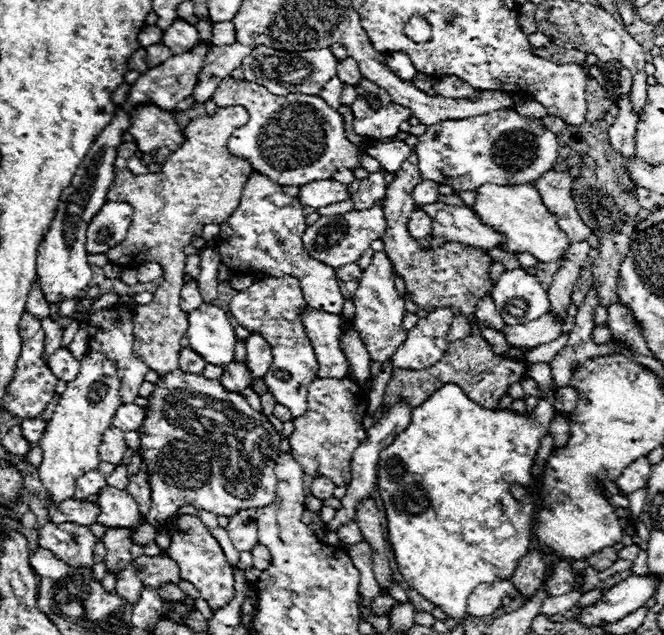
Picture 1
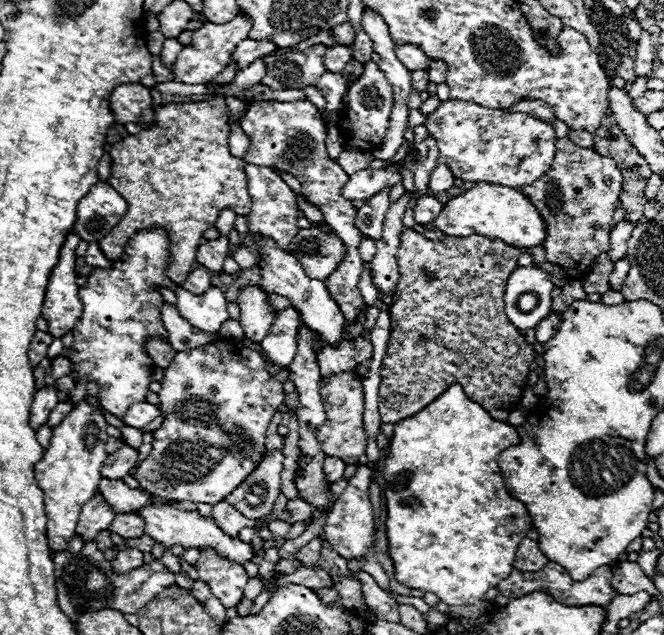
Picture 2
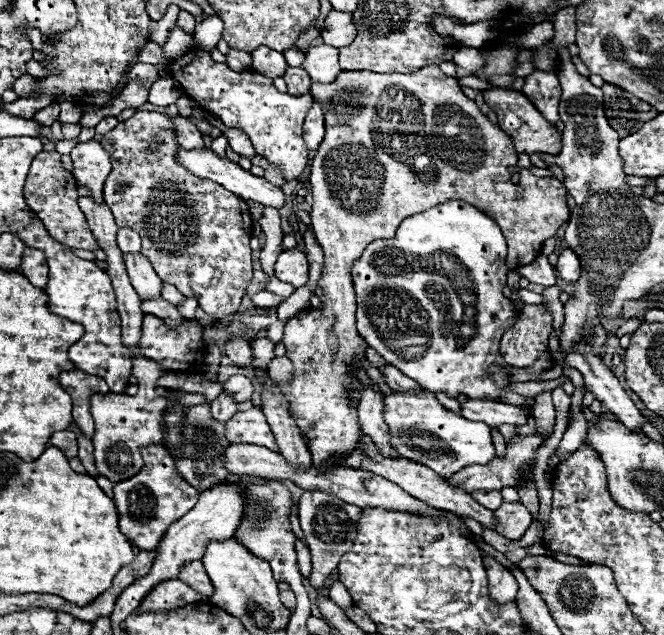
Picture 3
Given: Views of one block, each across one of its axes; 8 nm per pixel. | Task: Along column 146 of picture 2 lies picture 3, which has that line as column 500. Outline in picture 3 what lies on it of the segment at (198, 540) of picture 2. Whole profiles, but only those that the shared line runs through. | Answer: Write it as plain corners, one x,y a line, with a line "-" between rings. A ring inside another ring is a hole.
504,502
502,508
494,510
494,518
498,522
494,530
512,542
520,540
532,522
530,512
520,502

